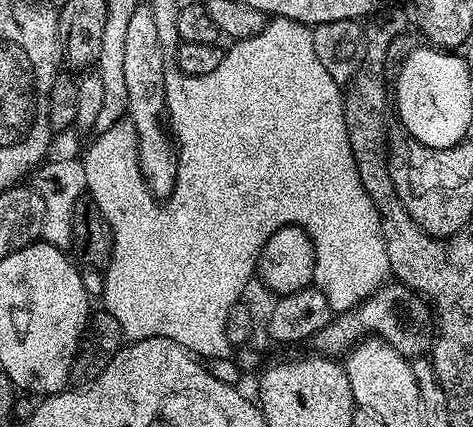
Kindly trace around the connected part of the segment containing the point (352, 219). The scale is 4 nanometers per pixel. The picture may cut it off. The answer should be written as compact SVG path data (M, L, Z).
M282 19L266 23L251 38L230 43L223 62L219 62L219 70L211 74L189 76L176 66L166 67L165 110L168 131L177 145L175 190L164 202L160 199L155 202L155 206L159 206L161 210L161 220L121 220L121 229L115 233L121 240L121 252L119 254L111 250L111 262L107 278L103 282L103 294L99 298L100 311L109 312L111 318L119 318L119 326L125 328L126 337L166 336L198 358L230 355L231 345L225 333L227 314L231 314L231 306L235 306L244 297L241 295L244 294L249 279L254 279L267 238L271 238L271 234L275 234L275 230L283 226L301 228L311 238L315 246L315 286L323 290L323 294L327 294L327 302L331 302L331 310L335 314L352 312L390 279L381 219L375 210L375 202L371 202L367 190L363 190L363 182L359 182L355 154L351 154L351 142L347 138L343 88L335 82L335 78L331 78L331 74L327 74L323 62L319 62L310 25Z

